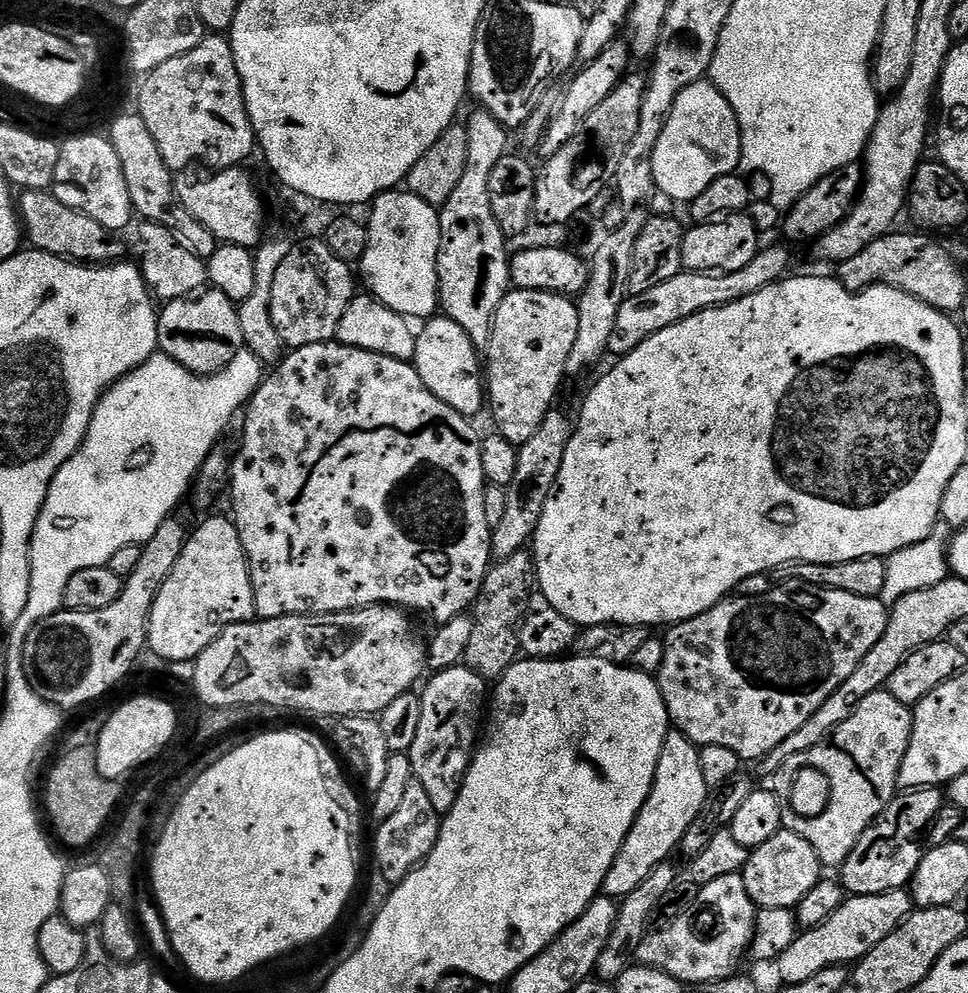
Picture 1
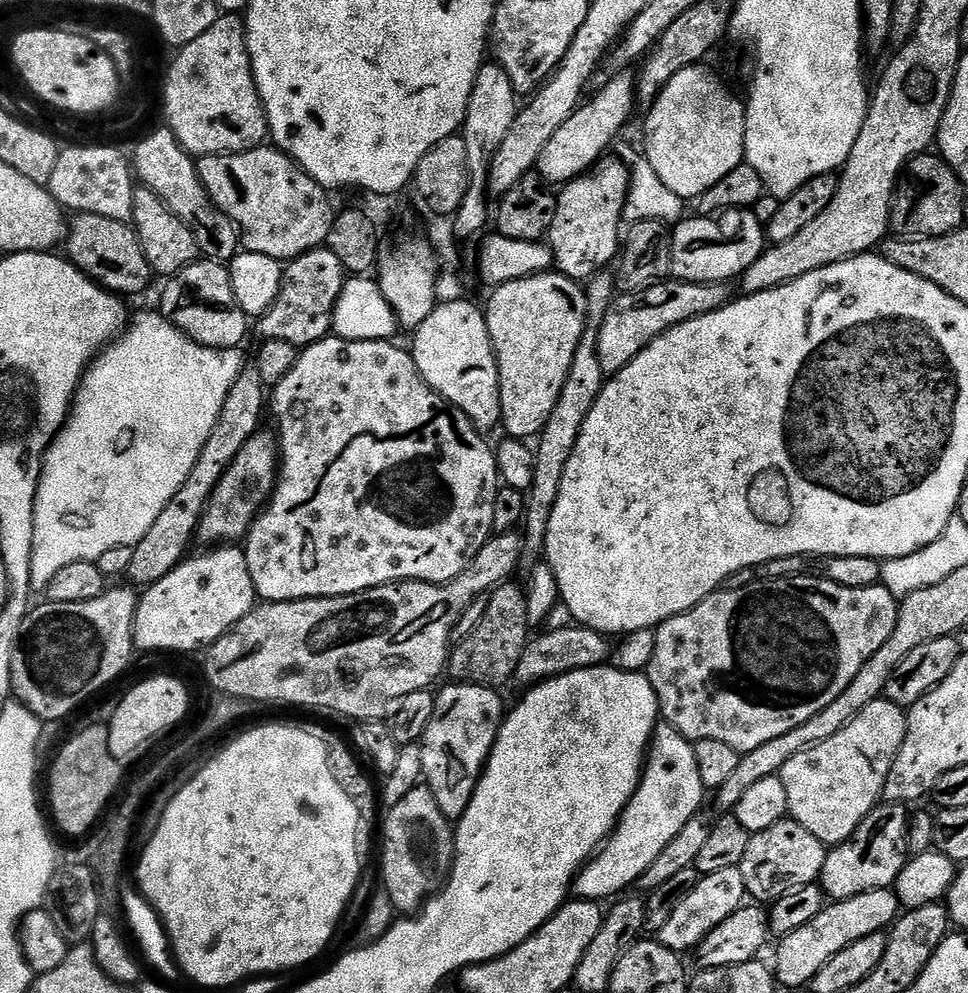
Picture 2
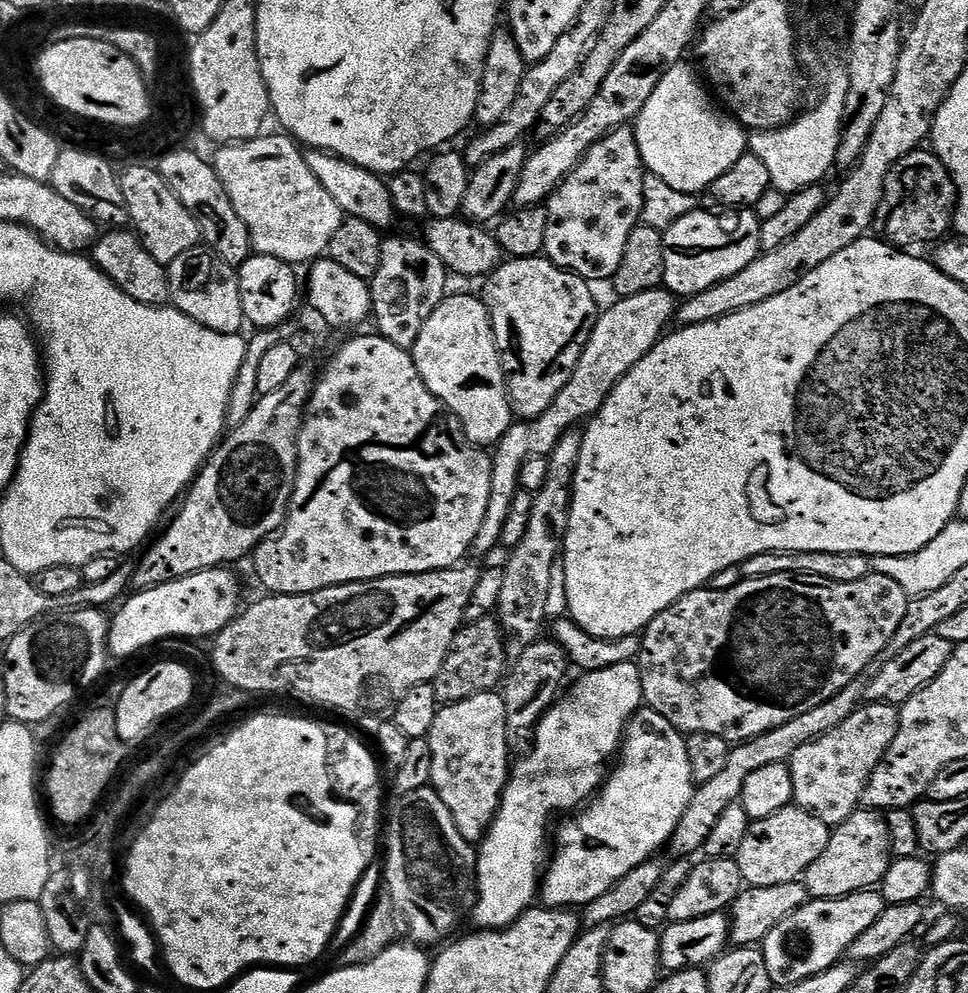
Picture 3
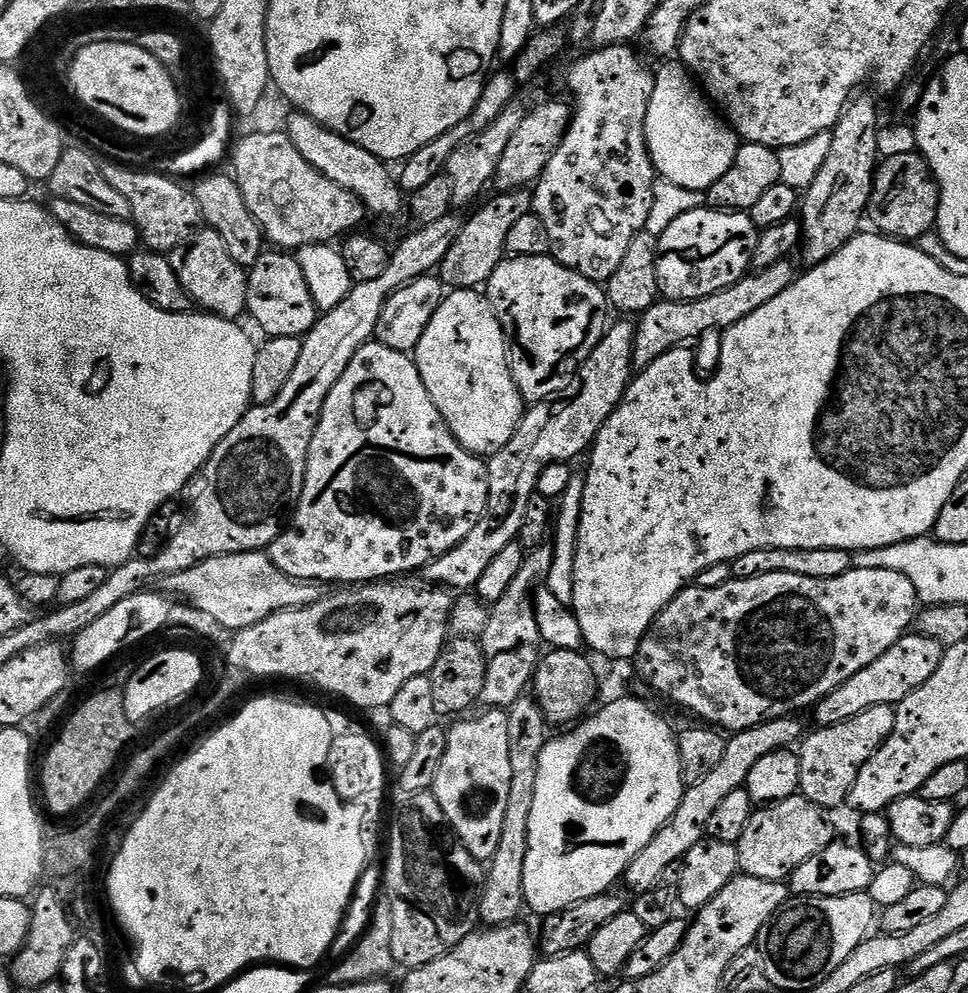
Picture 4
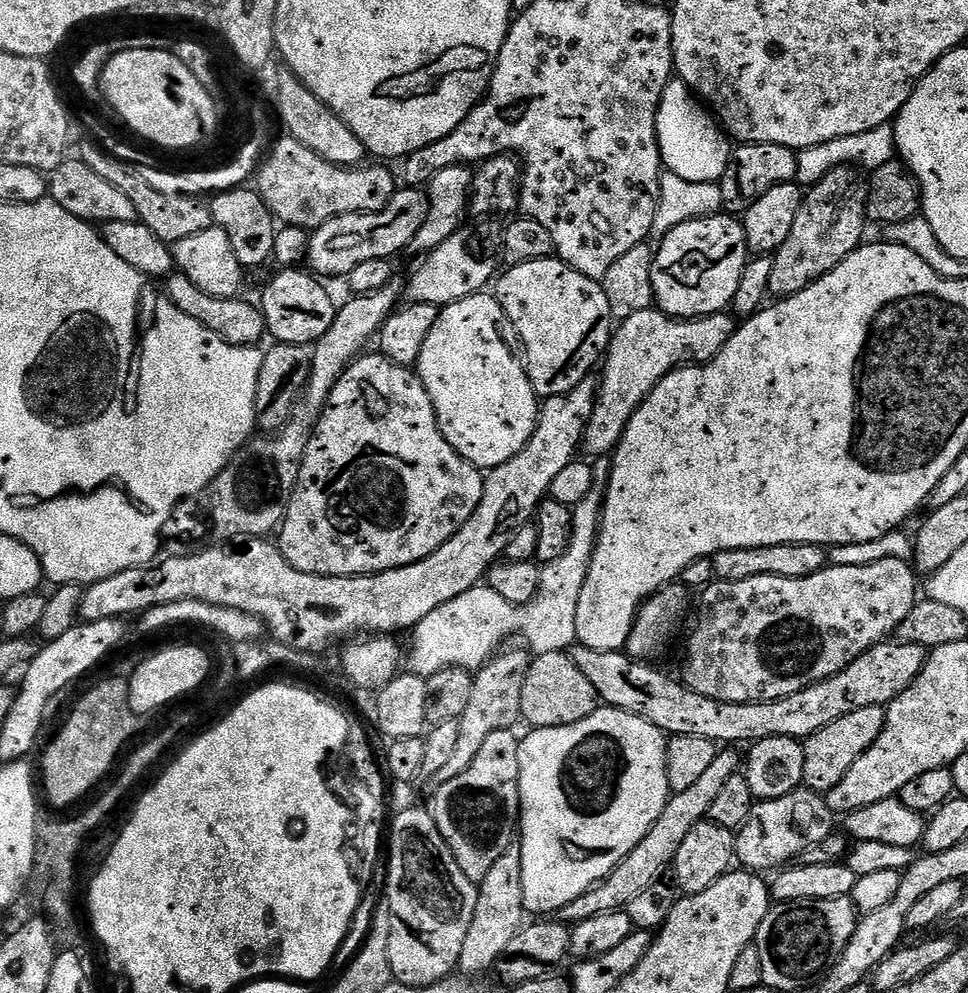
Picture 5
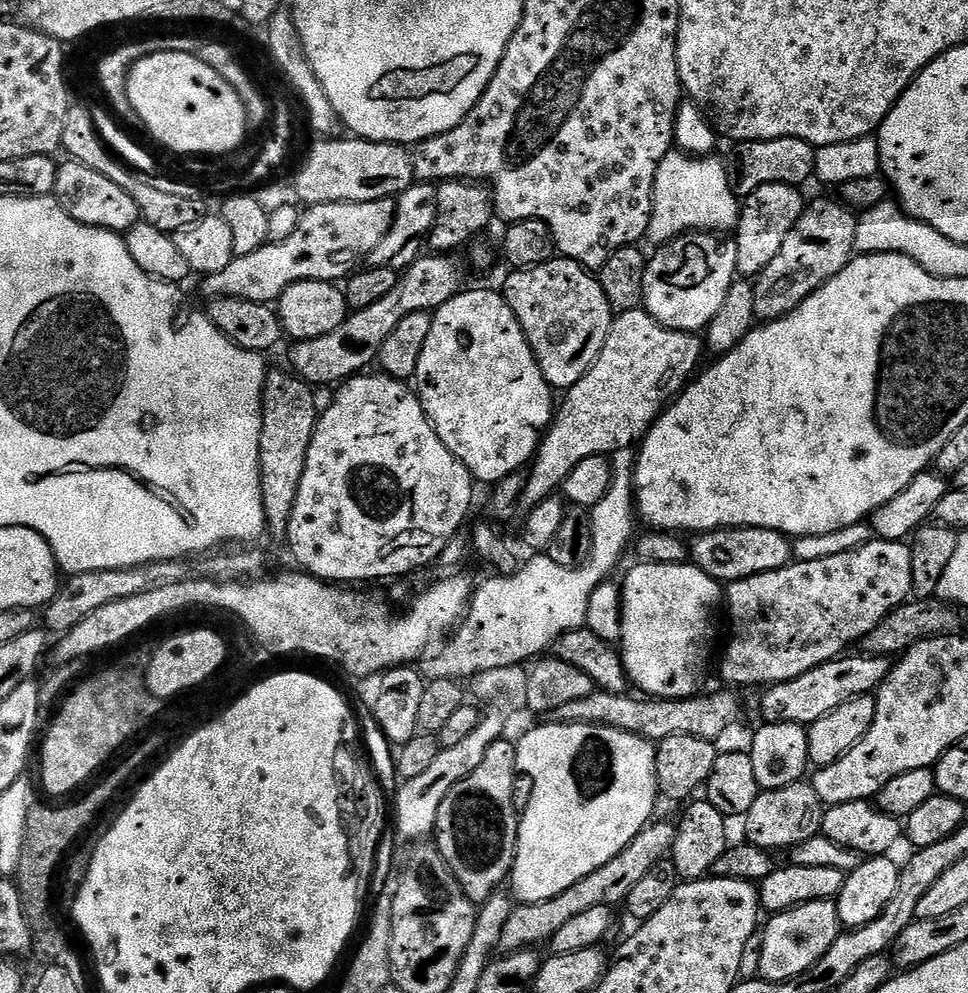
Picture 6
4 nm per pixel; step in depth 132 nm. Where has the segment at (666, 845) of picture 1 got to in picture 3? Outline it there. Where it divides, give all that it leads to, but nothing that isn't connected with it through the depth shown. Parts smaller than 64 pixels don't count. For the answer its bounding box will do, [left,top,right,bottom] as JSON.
[542,707,694,910]

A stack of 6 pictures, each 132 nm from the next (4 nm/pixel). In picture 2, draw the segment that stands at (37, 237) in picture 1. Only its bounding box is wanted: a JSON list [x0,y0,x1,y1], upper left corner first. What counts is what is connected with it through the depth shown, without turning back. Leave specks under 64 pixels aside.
[66,212,154,298]

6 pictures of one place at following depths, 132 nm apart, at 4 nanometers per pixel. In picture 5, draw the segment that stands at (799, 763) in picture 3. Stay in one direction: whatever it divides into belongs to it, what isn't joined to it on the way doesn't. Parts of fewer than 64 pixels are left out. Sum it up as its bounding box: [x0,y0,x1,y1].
[803,706,885,794]

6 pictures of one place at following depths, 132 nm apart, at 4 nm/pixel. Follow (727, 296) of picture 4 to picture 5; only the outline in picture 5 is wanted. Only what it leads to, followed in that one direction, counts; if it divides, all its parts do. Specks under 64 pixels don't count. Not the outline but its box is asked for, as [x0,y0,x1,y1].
[583,307,737,458]

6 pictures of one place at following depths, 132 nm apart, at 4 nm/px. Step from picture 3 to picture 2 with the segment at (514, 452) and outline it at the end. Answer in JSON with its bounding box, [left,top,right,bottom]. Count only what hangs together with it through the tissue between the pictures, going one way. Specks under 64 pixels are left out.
[596,278,730,366]

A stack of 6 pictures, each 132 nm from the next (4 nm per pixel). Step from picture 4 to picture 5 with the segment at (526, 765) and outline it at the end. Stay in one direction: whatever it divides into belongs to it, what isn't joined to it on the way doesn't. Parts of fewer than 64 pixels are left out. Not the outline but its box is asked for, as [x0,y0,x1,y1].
[459,846,526,977]

